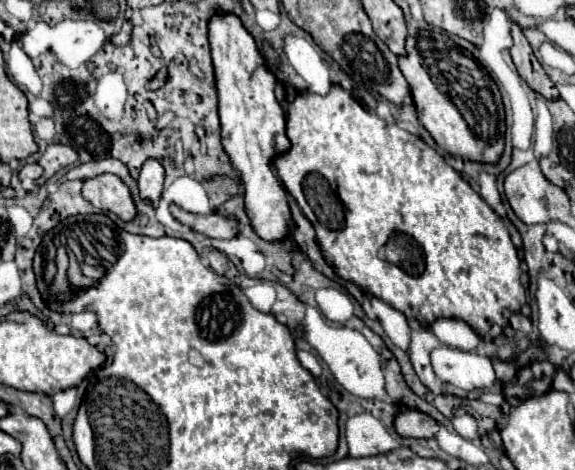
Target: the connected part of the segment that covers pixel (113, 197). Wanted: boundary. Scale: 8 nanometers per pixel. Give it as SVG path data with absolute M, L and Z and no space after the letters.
M100 174L88 178L82 188L82 196L90 200L100 210L110 210L122 220L134 220L136 206L130 196L128 186L116 174Z

